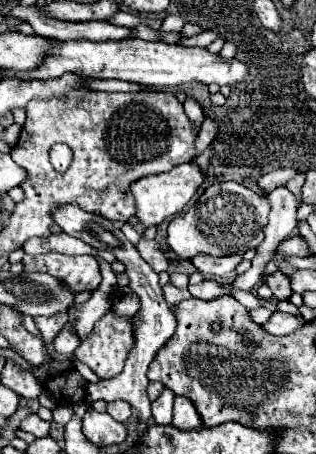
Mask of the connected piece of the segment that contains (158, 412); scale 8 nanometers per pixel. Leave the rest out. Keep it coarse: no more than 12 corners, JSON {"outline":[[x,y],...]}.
{"outline":[[165,388],[151,404],[155,424],[171,424],[175,394]]}

